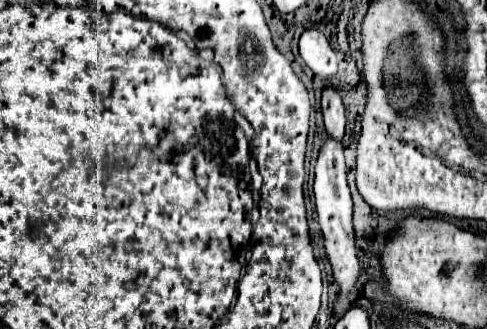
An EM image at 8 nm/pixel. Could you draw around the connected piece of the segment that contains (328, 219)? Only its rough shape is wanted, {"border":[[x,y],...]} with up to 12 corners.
{"border":[[327,138],[315,202],[341,292],[359,278],[343,144]]}

